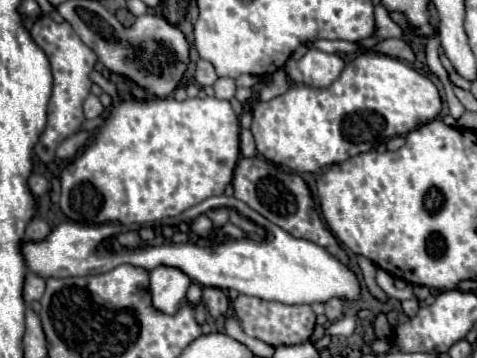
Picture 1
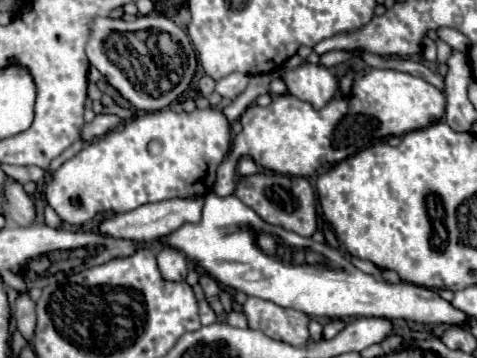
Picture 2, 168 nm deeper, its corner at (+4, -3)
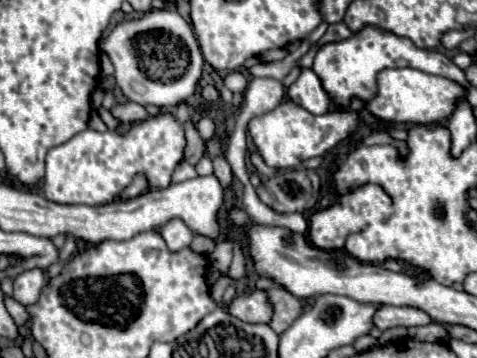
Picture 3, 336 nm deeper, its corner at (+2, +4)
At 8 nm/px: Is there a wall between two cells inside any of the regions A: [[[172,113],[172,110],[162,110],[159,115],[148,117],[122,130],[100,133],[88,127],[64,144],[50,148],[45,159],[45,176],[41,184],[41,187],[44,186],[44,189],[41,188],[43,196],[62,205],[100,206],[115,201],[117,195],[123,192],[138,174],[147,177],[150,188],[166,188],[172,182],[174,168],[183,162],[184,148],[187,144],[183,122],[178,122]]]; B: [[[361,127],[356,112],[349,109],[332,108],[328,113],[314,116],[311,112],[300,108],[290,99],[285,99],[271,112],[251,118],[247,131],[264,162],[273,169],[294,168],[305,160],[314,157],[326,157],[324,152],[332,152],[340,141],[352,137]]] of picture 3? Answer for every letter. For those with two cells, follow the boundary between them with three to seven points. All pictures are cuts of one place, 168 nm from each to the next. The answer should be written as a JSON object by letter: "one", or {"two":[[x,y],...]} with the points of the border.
{"A":"one","B":"one"}

